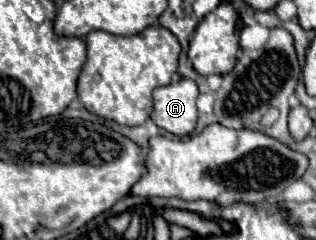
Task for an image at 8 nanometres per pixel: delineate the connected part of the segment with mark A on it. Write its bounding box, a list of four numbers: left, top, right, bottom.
[152,78,198,136]

